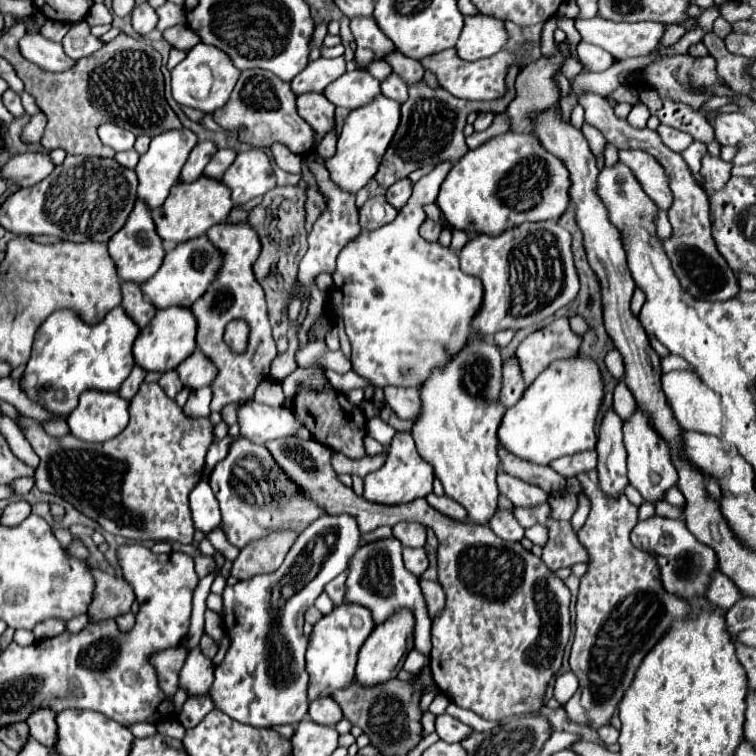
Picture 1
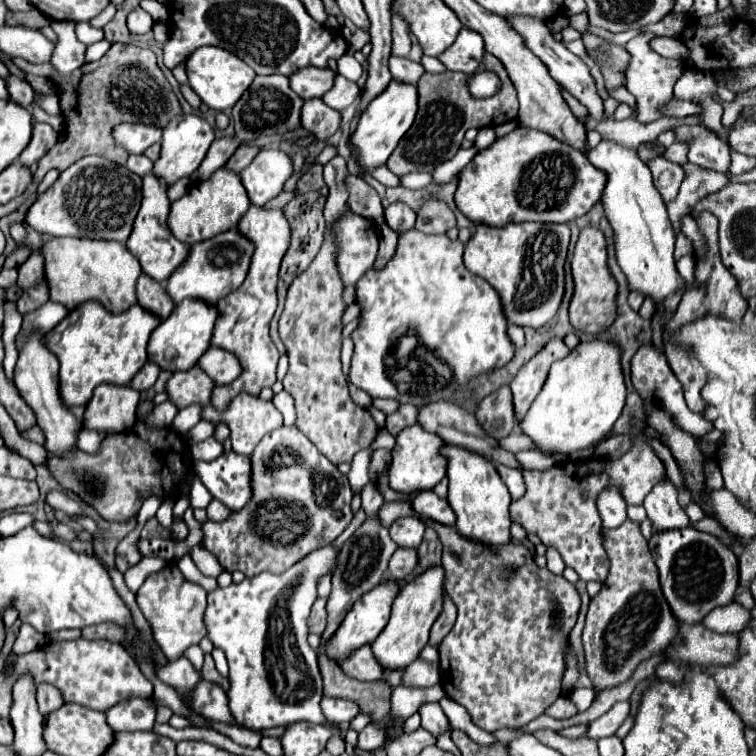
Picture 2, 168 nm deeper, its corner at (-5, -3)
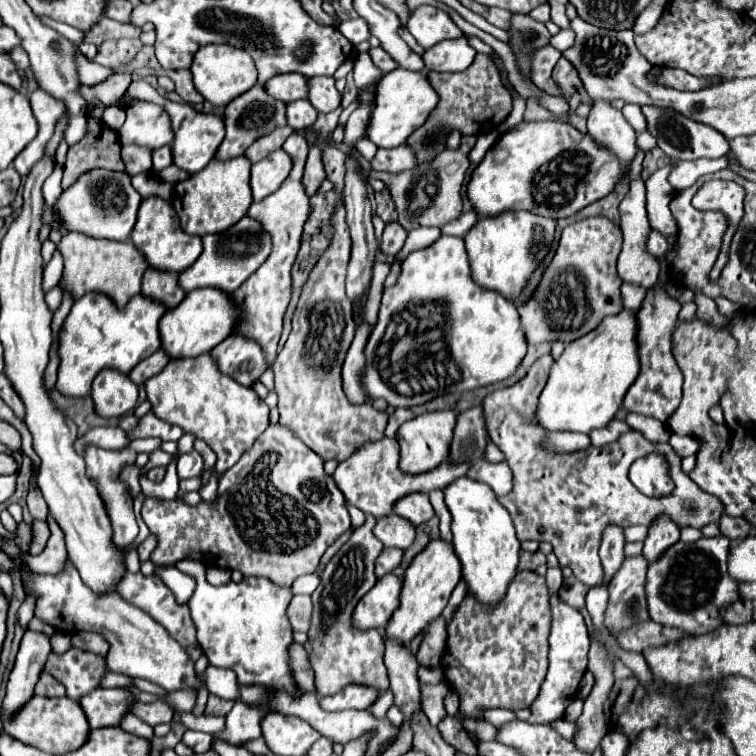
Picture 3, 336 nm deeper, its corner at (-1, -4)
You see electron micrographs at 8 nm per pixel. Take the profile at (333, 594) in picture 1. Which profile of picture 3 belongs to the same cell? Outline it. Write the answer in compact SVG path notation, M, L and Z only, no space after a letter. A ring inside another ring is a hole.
M365 515L365 523L357 527L351 539L331 557L327 563L321 585L311 595L313 599L313 621L309 629L309 641L305 649L309 653L313 671L315 671L315 685L319 695L333 695L347 685L367 685L379 691L389 689L389 677L383 663L383 637L379 631L357 631L351 625L351 613L357 601L377 583L375 577L375 559L383 551L381 541L373 535L373 525L377 519L373 515Z

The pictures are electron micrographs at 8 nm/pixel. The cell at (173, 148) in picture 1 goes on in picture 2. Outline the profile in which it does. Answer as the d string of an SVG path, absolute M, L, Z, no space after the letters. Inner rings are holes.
M195 114L177 116L177 120L171 120L163 130L161 158L153 166L153 174L159 176L167 186L171 186L173 182L177 182L183 176L191 176L203 162L213 140L215 140L215 130L209 126L207 120L203 120L201 116L195 116Z

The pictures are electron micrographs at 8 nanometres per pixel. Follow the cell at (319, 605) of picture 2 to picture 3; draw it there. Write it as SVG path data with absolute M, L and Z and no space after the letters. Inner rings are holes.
M295 595L291 605L289 605L289 621L295 631L309 631L311 627L311 613L313 613L313 603L309 595Z

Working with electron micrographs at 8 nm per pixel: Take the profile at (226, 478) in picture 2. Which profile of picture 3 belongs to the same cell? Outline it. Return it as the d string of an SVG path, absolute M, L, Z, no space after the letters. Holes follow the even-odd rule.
M197 451L191 453L183 453L179 455L177 461L177 473L179 479L193 479L193 477L201 477L203 475L203 457Z

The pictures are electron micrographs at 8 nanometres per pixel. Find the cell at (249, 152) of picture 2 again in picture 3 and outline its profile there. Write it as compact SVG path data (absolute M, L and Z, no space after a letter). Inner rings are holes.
M281 127L281 129L275 129L273 133L269 133L269 135L265 135L265 137L259 137L255 143L249 145L249 149L245 151L245 157L249 157L251 163L261 161L261 159L267 157L269 153L281 149L283 141L285 141L291 133L293 133L293 129L289 129L289 127Z

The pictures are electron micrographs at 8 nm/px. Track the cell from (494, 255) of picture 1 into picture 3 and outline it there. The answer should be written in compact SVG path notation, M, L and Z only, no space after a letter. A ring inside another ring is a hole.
M501 213L499 217L481 217L465 235L465 249L471 265L471 277L485 289L501 293L517 303L535 269L547 257L555 239L555 221L533 213Z

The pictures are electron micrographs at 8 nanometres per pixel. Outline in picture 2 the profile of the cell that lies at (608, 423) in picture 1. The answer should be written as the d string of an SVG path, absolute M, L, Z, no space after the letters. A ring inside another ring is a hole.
M609 488L607 492L603 492L599 496L597 508L599 508L599 514L603 518L603 528L605 530L619 528L627 520L627 504L621 498L621 494L615 492L615 488Z

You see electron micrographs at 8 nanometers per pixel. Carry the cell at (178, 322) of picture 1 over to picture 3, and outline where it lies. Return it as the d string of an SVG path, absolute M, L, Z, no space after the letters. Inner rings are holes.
M197 289L187 293L177 309L167 309L159 321L161 349L171 359L183 357L199 357L201 353L209 353L217 343L221 343L227 335L231 335L235 323L235 305L231 303L227 293L217 293L217 289Z

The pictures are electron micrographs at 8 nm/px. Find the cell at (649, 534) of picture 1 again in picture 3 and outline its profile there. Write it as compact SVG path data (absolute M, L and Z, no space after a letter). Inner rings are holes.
M723 535L711 539L701 537L695 543L677 541L671 545L671 549L649 565L645 591L651 619L661 625L683 629L689 635L701 635L717 629L717 625L721 625L719 609L739 599L737 581L727 573L727 559L729 539Z

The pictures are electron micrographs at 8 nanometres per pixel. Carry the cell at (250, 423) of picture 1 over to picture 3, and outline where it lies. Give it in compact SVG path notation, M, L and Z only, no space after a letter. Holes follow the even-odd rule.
M207 353L193 359L171 359L159 375L145 383L145 389L159 419L179 425L185 433L193 433L211 445L217 453L215 469L219 475L231 469L269 427L265 401L251 387L243 387L223 375Z

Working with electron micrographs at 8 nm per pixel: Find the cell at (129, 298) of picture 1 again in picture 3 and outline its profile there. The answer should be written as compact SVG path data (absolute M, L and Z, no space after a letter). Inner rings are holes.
M147 269L143 279L141 279L141 295L155 299L163 303L165 307L177 307L185 293L177 289L177 273L167 273L167 271L157 271L157 269Z

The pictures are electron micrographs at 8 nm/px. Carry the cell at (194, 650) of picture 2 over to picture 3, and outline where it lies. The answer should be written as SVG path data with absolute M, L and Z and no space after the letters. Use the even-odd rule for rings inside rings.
M95 689L79 701L91 729L119 727L121 719L131 711L133 703L135 697L127 689Z

